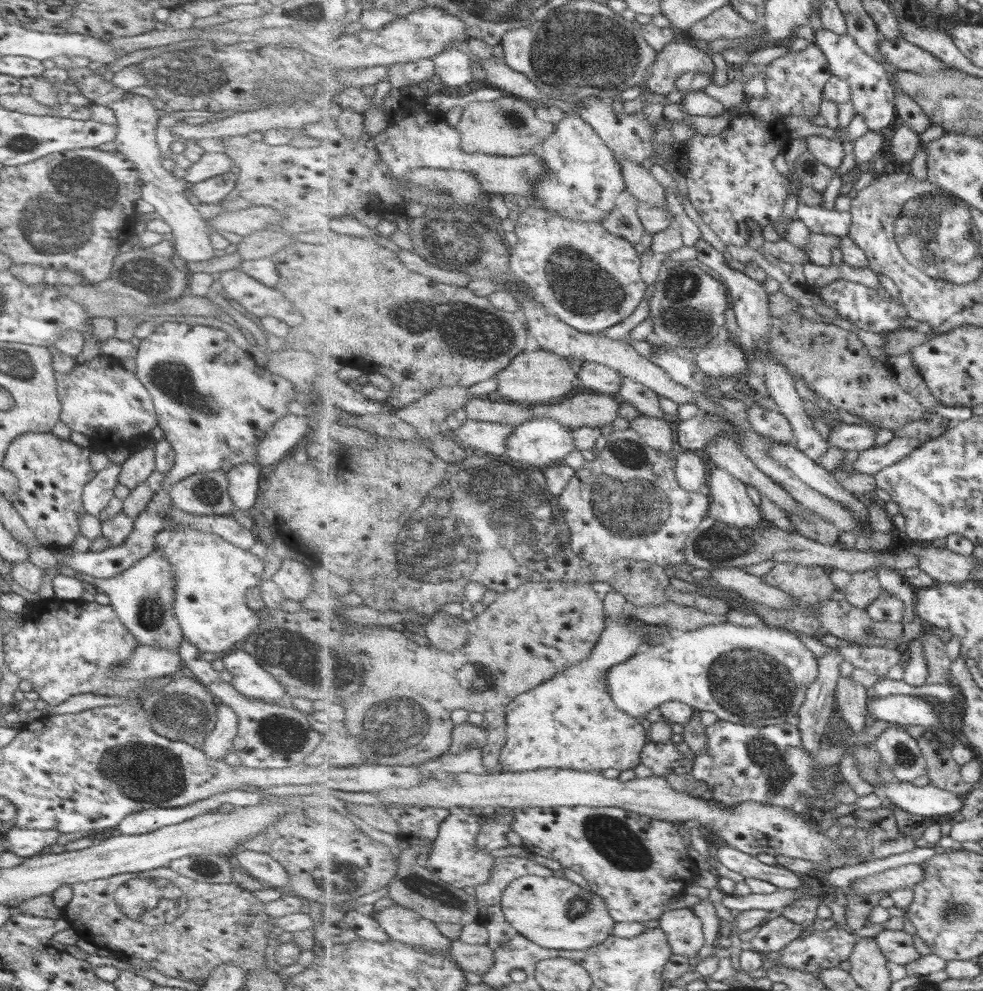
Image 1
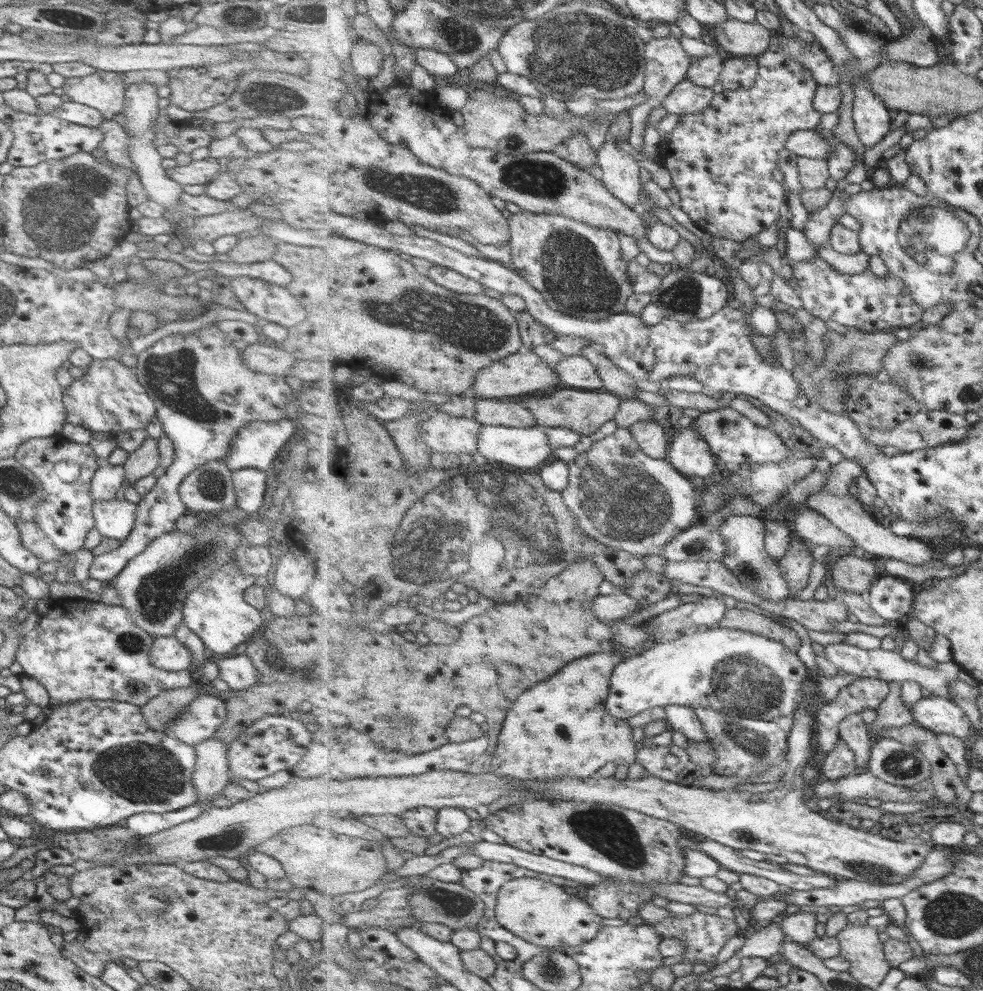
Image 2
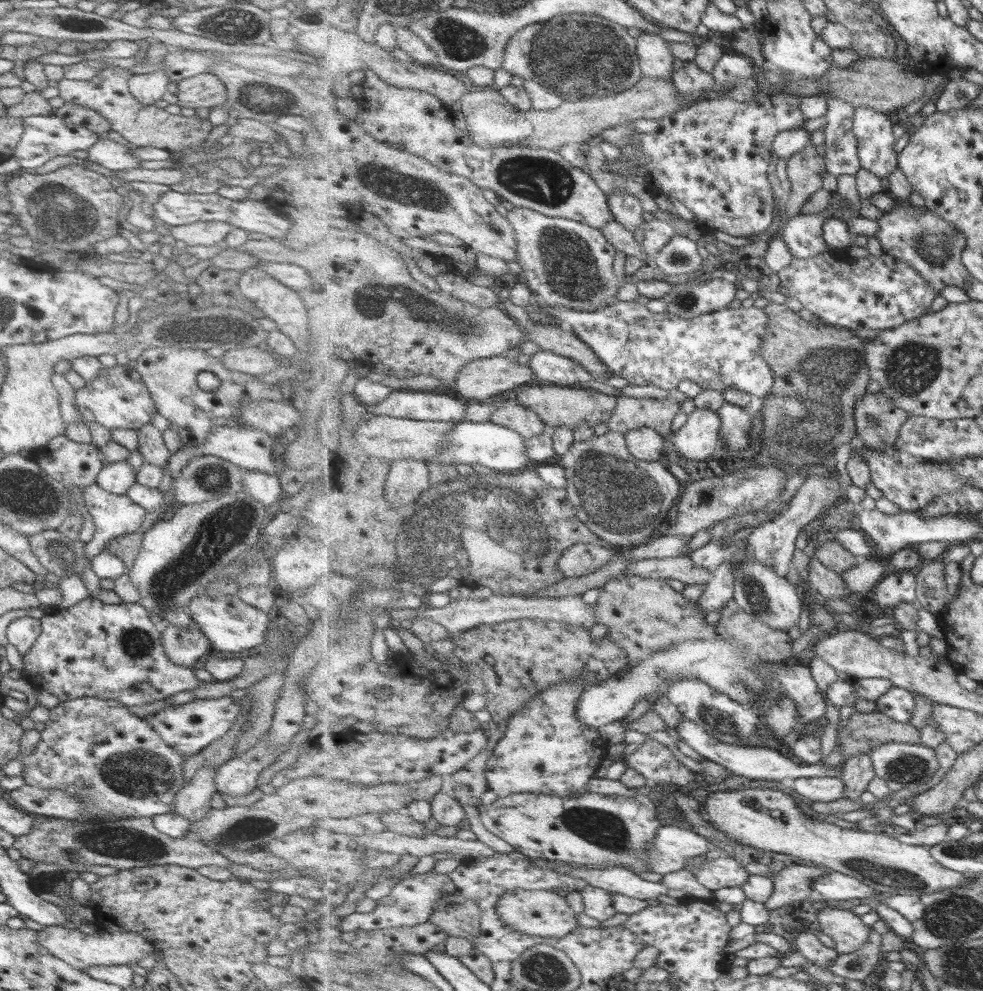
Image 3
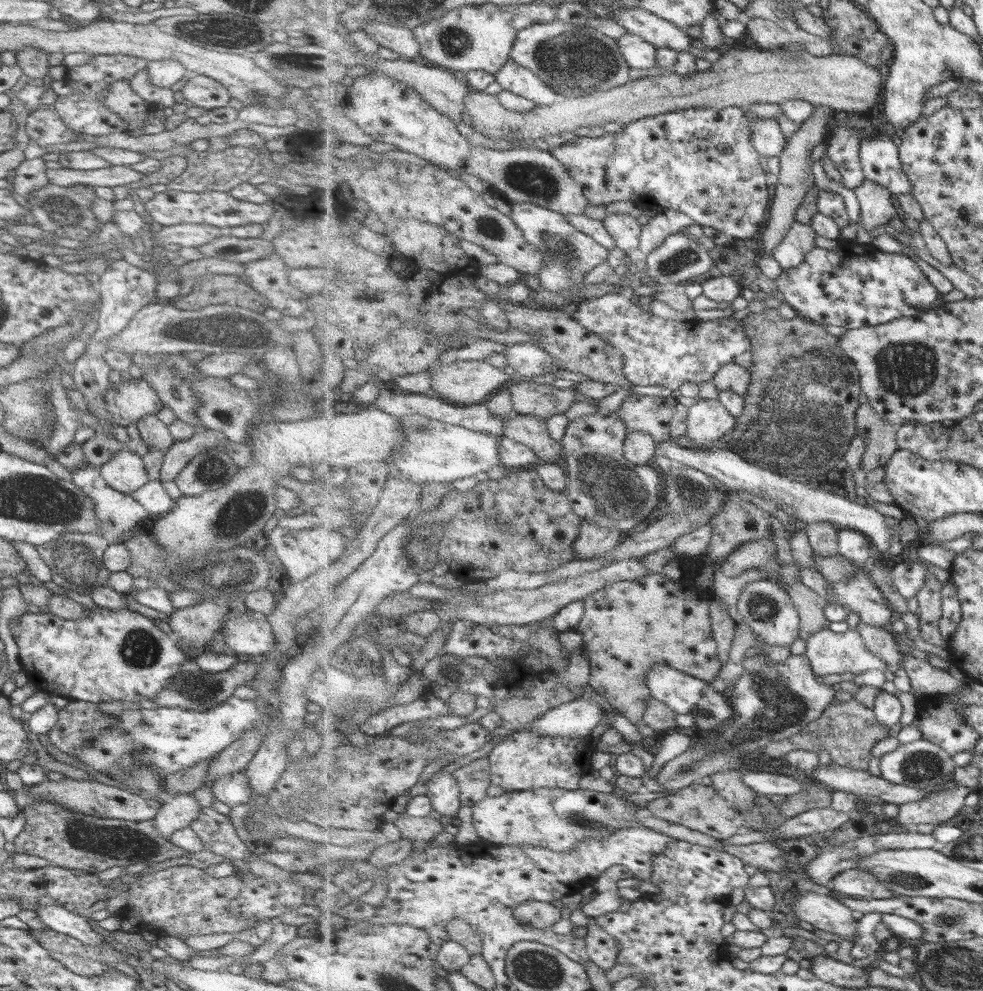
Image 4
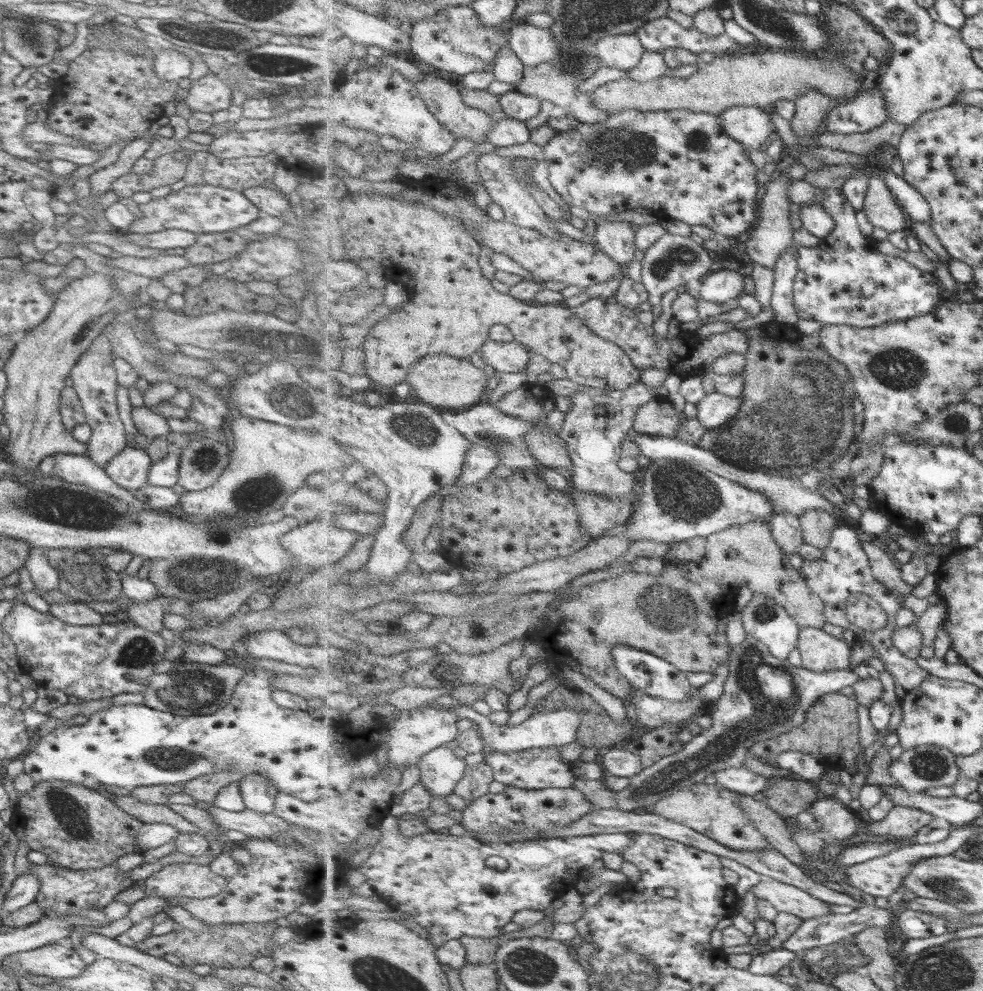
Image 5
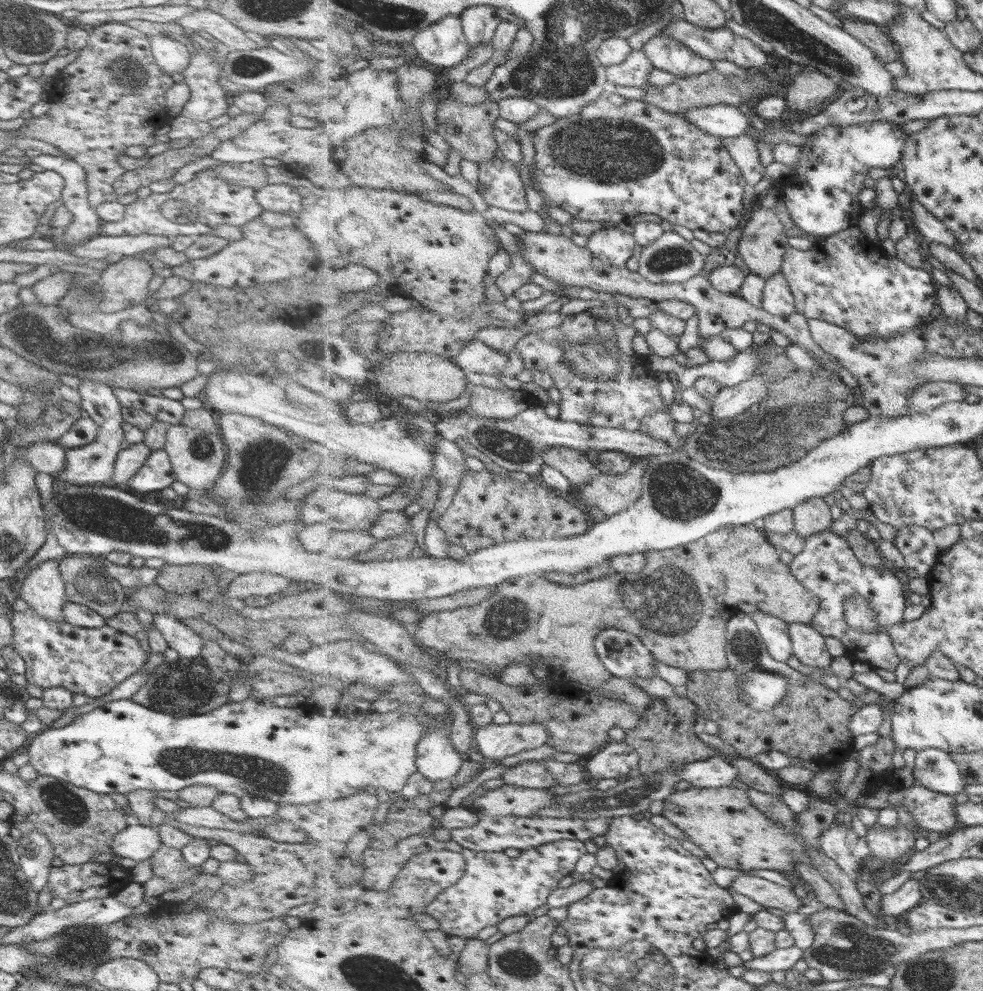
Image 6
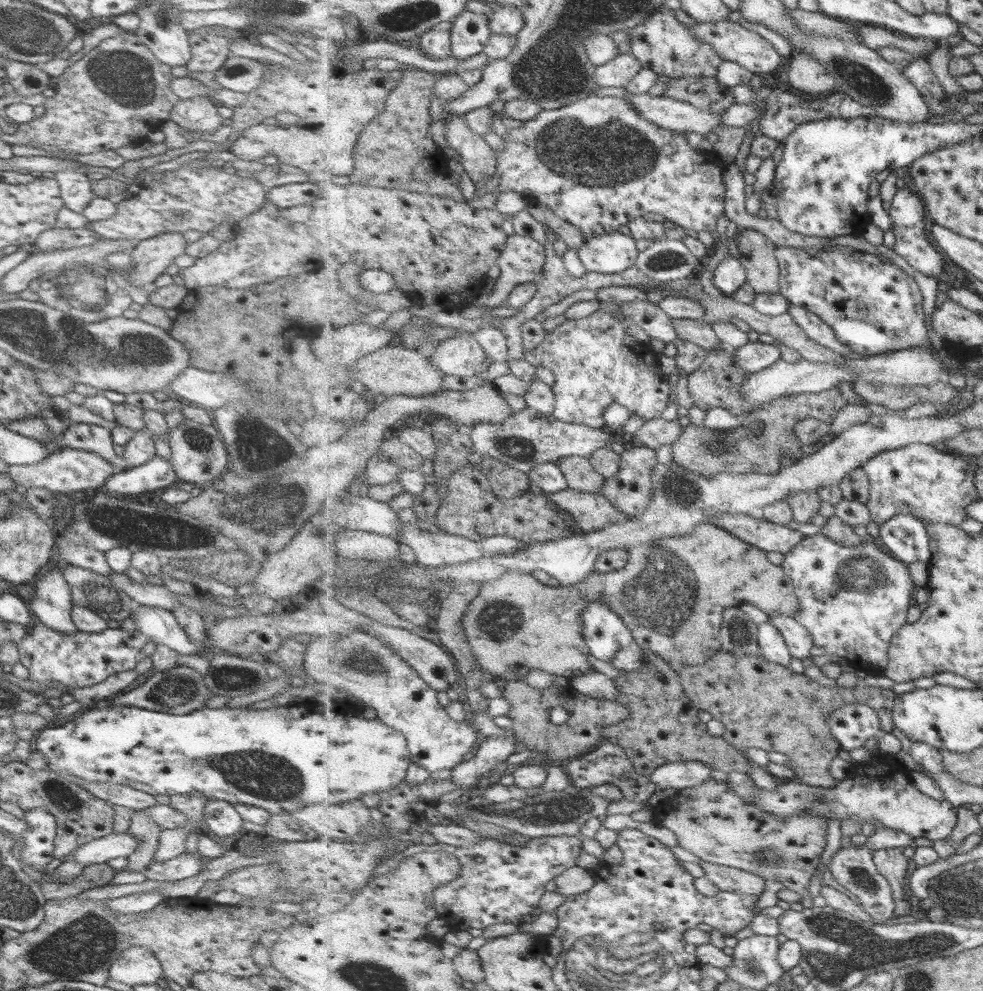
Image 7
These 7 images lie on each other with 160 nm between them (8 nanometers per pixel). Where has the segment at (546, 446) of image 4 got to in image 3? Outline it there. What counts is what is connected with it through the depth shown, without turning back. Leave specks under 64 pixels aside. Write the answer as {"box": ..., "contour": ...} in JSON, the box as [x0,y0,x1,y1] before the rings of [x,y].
{"box":[490,402,549,440],"contour":[[[517,402],[499,407],[490,421],[521,433],[526,440],[544,433],[549,427],[533,409]]]}

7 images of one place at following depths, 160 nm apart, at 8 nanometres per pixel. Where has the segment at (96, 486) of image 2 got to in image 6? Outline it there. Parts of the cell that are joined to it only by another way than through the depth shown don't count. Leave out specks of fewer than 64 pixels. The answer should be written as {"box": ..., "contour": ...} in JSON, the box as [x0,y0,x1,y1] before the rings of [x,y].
{"box":[111,442,150,489],"contour":[[[142,442],[135,443],[127,449],[119,450],[113,463],[111,485],[126,489],[127,483],[135,476],[150,452],[150,448]]]}

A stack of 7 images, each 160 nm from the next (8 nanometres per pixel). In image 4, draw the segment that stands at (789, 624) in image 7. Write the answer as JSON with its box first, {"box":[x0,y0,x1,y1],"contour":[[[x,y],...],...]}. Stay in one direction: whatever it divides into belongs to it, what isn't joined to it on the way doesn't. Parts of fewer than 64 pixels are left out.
{"box":[805,629,890,676],"contour":[[[828,629],[819,631],[806,642],[805,655],[809,657],[815,674],[821,676],[845,674],[845,672],[858,675],[873,669],[883,672],[890,670],[890,666],[882,658],[867,648],[865,641],[856,630],[848,630],[842,634],[837,634],[837,632]]]}

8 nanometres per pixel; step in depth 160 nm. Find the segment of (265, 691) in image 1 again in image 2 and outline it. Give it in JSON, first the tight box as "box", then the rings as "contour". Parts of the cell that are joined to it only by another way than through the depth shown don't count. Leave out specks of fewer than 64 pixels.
{"box":[215,654,260,690],"contour":[[[231,654],[223,658],[221,662],[215,662],[218,666],[218,676],[230,690],[247,690],[260,684],[257,669],[252,660],[243,654]]]}

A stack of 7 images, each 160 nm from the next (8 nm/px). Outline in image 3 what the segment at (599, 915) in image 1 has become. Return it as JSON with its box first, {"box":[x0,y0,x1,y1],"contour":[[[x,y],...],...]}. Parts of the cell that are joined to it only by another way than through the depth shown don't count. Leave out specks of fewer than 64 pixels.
{"box":[496,889,579,938],"contour":[[[525,889],[505,893],[498,902],[496,911],[508,926],[531,936],[565,938],[579,927],[578,913],[569,906],[565,897],[547,890]]]}

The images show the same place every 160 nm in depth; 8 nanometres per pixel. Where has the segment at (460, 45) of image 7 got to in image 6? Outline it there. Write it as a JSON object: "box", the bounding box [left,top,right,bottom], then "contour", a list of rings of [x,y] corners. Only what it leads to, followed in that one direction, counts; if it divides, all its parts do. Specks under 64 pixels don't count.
{"box":[460,6,502,49],"contour":[[[473,6],[460,16],[467,42],[473,49],[477,45],[491,44],[502,19],[493,6]]]}

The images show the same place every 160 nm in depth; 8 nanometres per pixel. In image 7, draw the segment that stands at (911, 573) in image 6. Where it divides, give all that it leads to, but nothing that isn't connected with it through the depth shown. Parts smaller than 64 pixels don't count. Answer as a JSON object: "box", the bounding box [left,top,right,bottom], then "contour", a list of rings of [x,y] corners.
{"box":[880,514,933,565],"contour":[[[903,514],[887,521],[887,523],[880,527],[880,537],[883,545],[889,550],[889,554],[903,563],[908,565],[914,562],[923,562],[930,565],[931,558],[933,557],[931,540],[929,540],[929,534],[927,534],[925,524],[915,518],[915,516]]]}

